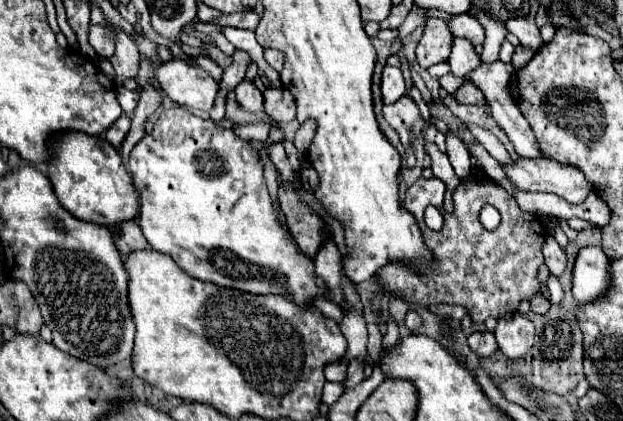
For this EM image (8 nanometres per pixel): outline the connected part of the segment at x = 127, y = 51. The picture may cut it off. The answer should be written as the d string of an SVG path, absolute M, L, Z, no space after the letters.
M116 29L116 31L118 31L118 35L116 35L116 53L110 57L110 63L116 71L116 77L122 81L122 79L134 77L138 73L140 53L138 53L136 43L130 35L122 33L120 29Z

